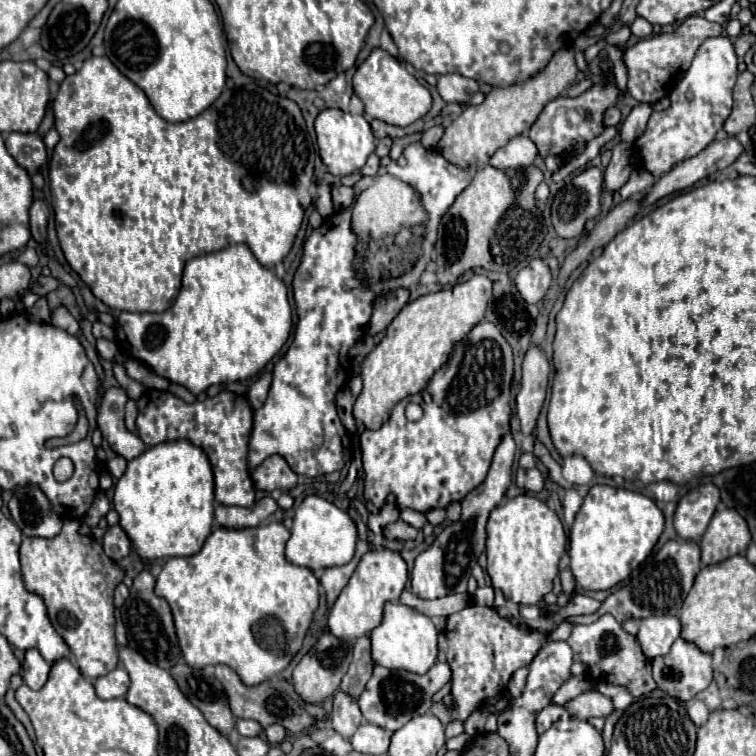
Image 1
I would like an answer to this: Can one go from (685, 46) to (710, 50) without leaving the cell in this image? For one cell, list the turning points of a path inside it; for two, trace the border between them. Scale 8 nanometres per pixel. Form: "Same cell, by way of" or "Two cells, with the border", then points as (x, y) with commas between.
Two cells, with the border (668, 97), (691, 66), (695, 53), (697, 53), (701, 43), (708, 38), (722, 35)

